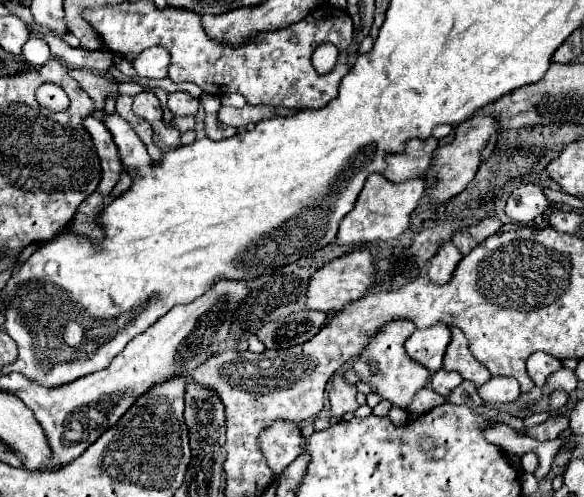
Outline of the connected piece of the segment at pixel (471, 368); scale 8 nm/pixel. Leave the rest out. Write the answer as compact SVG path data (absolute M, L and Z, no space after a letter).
M450 327L452 333L452 341L446 347L446 355L444 355L444 369L446 371L458 371L464 379L476 383L476 387L480 387L482 383L486 383L490 379L490 371L480 365L480 361L472 355L464 333L458 327Z

